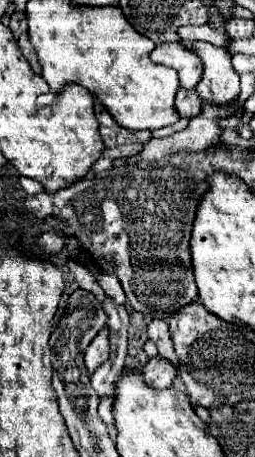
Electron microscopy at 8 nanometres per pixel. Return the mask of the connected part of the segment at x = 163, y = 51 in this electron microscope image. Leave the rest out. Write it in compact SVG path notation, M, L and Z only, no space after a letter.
M177 43L159 45L151 53L151 59L153 59L153 63L173 67L179 73L181 87L185 87L185 89L195 89L197 83L201 81L203 63L193 51L185 49L183 45L177 45Z

